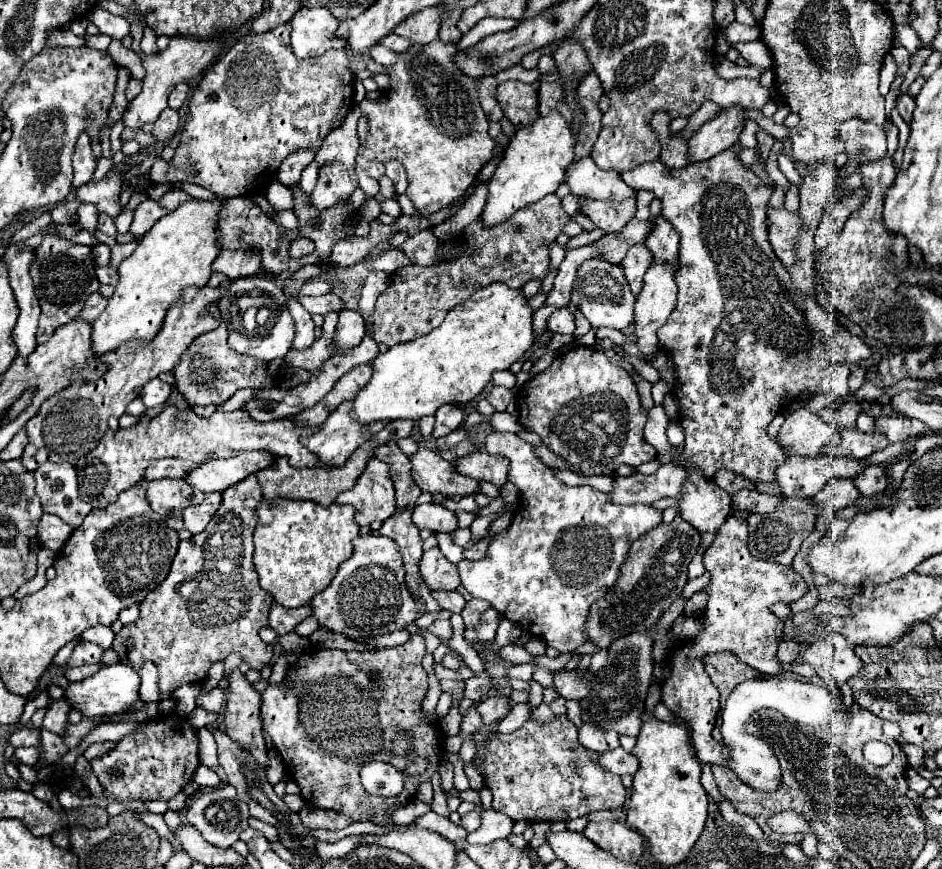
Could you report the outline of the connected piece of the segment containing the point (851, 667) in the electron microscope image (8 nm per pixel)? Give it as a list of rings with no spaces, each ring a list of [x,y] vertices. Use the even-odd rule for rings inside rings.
[[[829,634],[821,640],[815,640],[805,652],[803,662],[809,664],[827,686],[839,688],[851,676],[855,676],[863,662],[855,656],[853,648],[841,634]]]

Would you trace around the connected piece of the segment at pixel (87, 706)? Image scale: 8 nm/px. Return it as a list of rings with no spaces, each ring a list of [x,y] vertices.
[[[113,664],[113,666],[103,666],[97,674],[73,682],[65,688],[65,700],[71,704],[71,708],[79,710],[83,716],[105,716],[105,714],[117,714],[123,708],[131,706],[133,702],[139,700],[139,674],[135,670],[129,670],[129,666],[123,664]]]

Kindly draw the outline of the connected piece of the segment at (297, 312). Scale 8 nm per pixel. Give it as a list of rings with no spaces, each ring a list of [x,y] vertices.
[[[289,300],[287,306],[289,306],[289,312],[291,312],[293,320],[295,320],[295,342],[293,342],[293,346],[297,350],[305,350],[315,340],[315,336],[313,336],[315,324],[311,320],[311,314],[297,300]]]

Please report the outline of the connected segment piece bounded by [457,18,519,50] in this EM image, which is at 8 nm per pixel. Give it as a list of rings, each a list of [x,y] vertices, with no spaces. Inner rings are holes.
[[[485,18],[481,20],[473,30],[469,30],[467,34],[463,34],[463,38],[457,44],[457,50],[467,50],[471,46],[475,46],[477,42],[481,42],[483,38],[495,34],[495,32],[507,32],[513,30],[519,22],[515,20],[499,20],[499,18]]]

